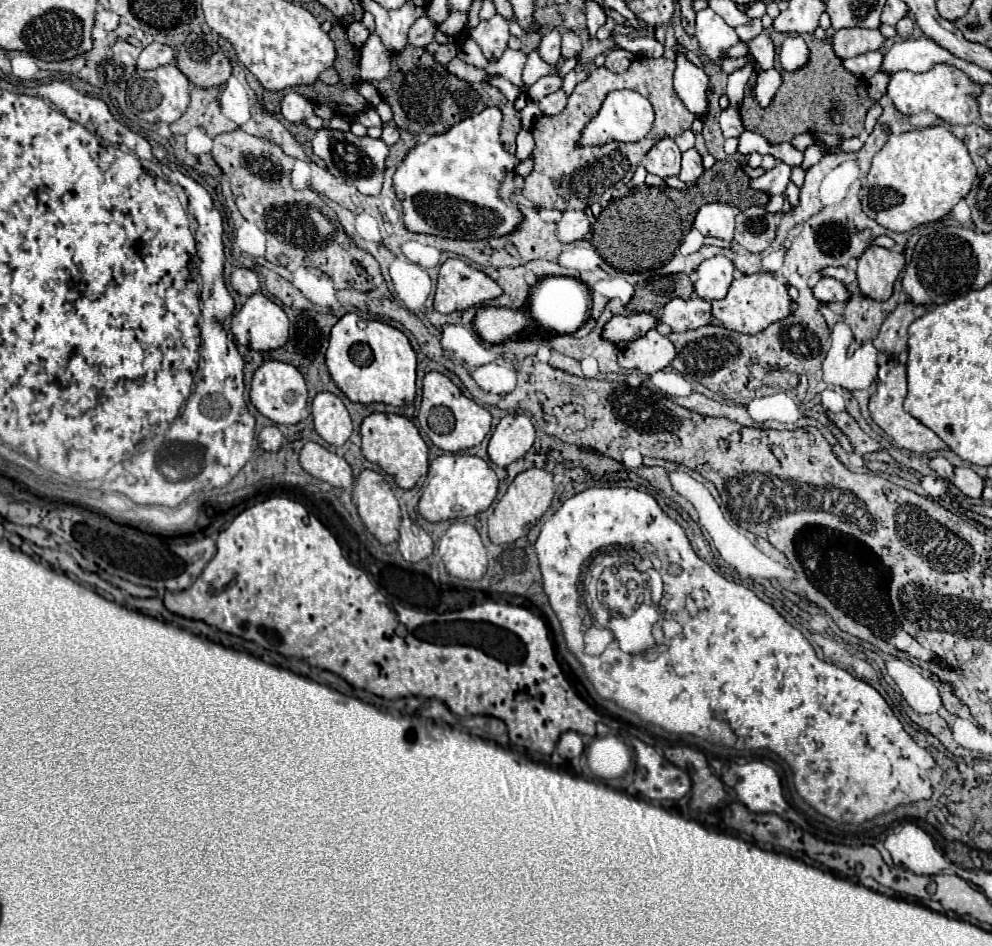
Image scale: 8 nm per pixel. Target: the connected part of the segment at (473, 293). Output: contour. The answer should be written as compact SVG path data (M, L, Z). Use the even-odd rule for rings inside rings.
M446 260L438 272L434 308L442 314L468 310L484 300L500 296L502 288L484 272L474 270L462 260Z

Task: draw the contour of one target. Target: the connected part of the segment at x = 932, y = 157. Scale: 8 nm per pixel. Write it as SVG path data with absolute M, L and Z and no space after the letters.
M930 126L892 134L872 160L862 210L888 230L908 232L920 224L942 220L970 192L974 178L976 168L968 148L948 128Z

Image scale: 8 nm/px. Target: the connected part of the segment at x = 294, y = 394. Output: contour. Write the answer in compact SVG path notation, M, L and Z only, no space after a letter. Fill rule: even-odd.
M278 360L264 362L252 378L250 388L250 402L256 406L256 410L272 420L274 424L298 424L308 418L308 390L302 374L292 366Z

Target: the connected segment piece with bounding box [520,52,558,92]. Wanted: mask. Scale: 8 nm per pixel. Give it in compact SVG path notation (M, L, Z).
M530 52L530 54L528 54L528 60L526 60L526 66L524 66L524 72L522 72L521 91L527 92L528 88L530 88L538 78L542 78L542 76L546 76L546 74L558 74L558 68L546 64L544 60L540 60L538 52Z

